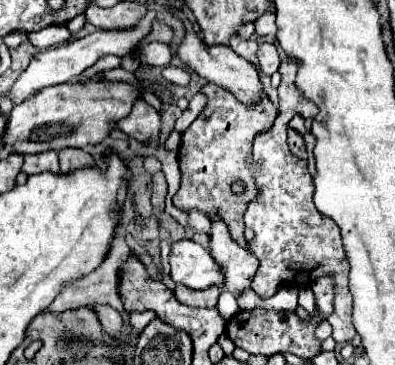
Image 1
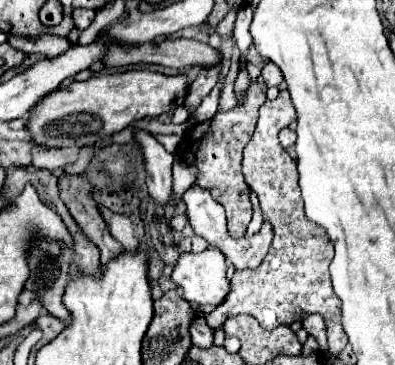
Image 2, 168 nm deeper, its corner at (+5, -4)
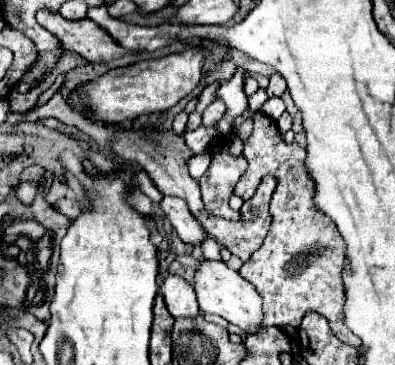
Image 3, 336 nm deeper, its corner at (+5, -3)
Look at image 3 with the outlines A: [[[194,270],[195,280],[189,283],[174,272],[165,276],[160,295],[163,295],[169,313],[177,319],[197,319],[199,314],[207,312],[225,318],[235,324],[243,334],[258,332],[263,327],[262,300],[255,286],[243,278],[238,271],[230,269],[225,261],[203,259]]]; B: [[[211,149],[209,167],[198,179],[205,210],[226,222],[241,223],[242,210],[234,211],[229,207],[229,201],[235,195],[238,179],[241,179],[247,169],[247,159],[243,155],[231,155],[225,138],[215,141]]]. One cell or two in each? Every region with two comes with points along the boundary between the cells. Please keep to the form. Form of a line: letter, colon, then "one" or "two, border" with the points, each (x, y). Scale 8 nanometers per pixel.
A: two, border (192, 283), (191, 285), (201, 312)
B: one

